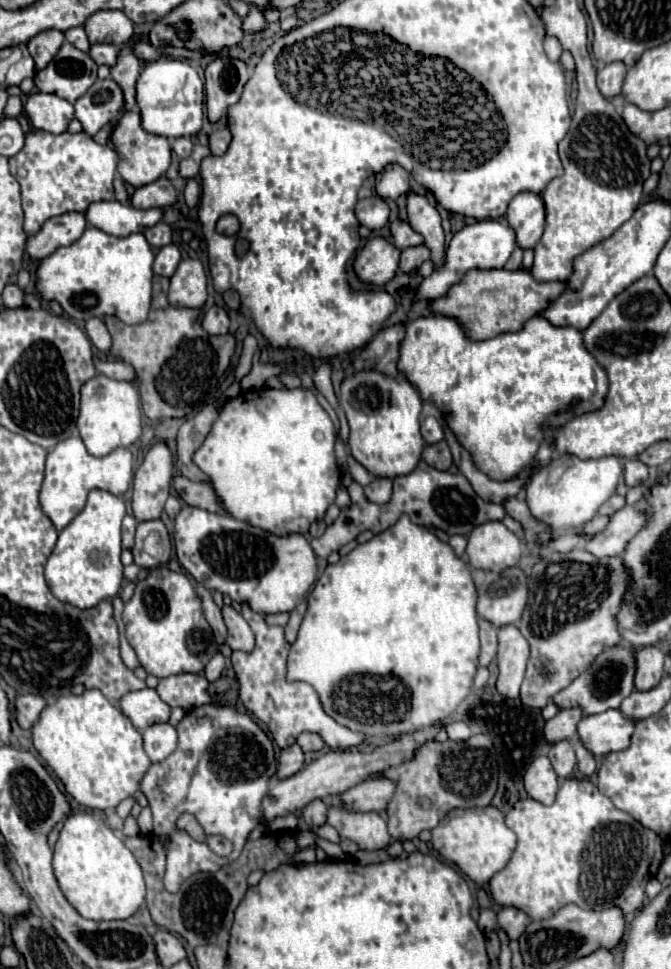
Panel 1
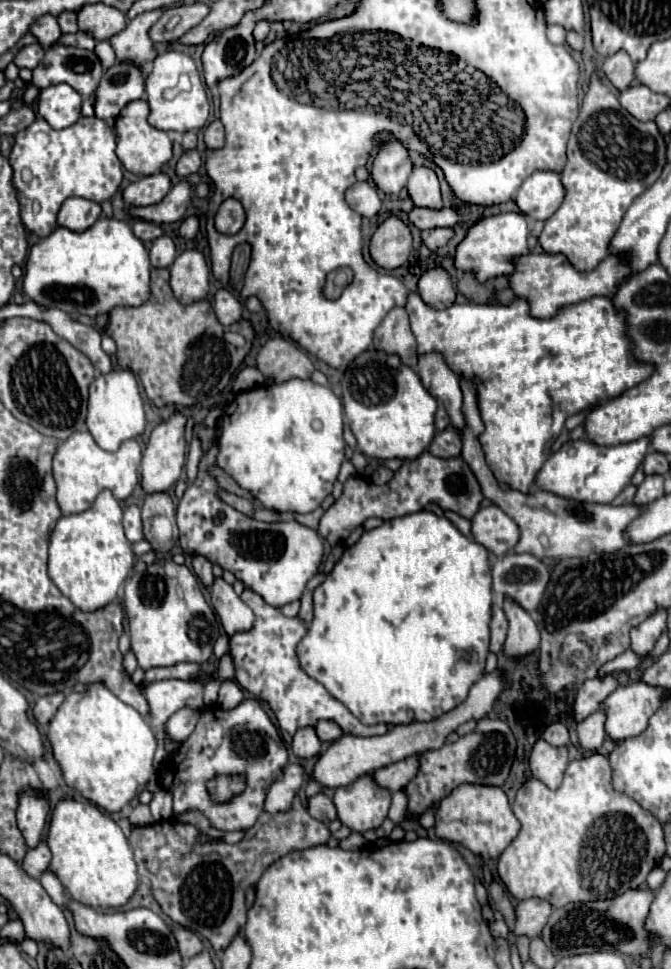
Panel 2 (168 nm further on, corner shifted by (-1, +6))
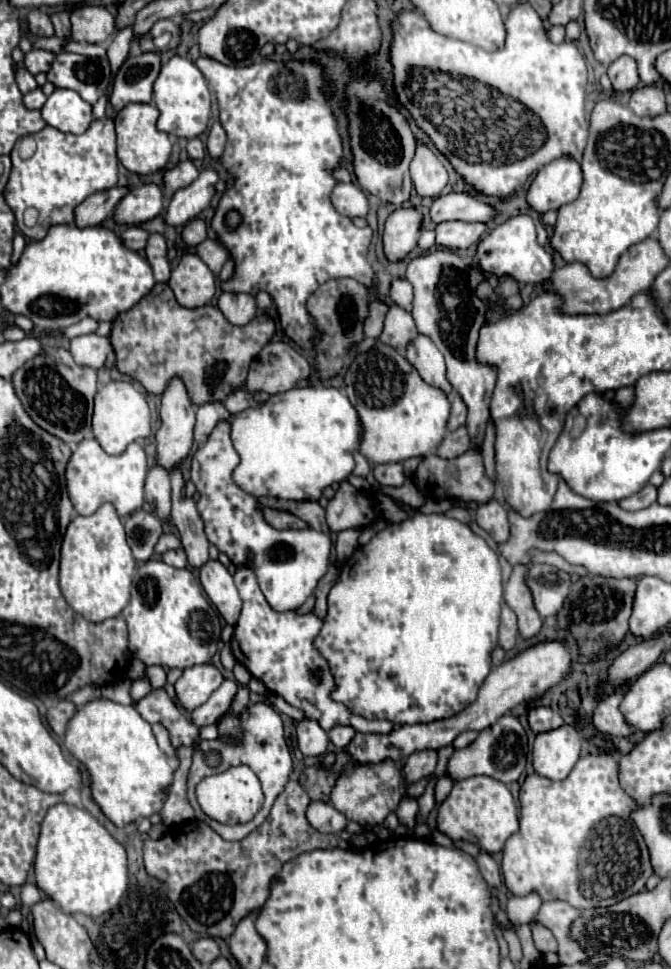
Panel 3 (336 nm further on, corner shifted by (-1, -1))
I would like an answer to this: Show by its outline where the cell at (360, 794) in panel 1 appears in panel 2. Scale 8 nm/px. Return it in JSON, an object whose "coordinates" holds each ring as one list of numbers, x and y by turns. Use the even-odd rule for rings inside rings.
{"coordinates":[[413,754,409,758,403,758,401,762,393,762,389,766,383,766,381,770,377,770,375,780,379,786,383,786,391,792,397,792,415,778,417,766,419,766,419,754]]}

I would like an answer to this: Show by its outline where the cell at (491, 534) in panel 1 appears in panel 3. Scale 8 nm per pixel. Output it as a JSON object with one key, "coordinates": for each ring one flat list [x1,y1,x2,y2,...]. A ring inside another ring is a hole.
{"coordinates":[[489,501,477,509,477,525,485,529,495,543,505,543,509,539,509,519,507,511,499,501]]}

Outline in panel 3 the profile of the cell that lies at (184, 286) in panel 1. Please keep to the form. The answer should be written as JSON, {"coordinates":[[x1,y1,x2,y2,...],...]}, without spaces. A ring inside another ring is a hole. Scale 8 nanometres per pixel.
{"coordinates":[[189,253,171,271,169,287,175,293,175,299,181,307,197,309,213,299,215,275,197,255]]}

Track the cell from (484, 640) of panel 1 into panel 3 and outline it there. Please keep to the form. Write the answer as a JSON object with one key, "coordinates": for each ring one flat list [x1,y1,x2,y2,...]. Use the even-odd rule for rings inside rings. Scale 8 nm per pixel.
{"coordinates":[[503,605,503,609,501,609,501,627,499,627,499,647,507,651,515,643,517,643,517,617,507,605]]}

